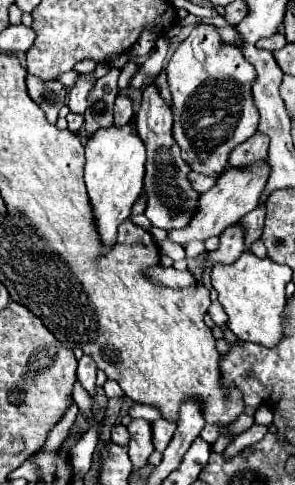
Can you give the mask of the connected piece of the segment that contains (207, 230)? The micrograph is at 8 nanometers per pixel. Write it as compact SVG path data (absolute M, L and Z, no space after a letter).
M259 161L247 167L237 167L237 169L229 169L227 173L223 173L217 183L201 195L201 205L197 209L197 217L193 217L193 225L189 225L189 229L175 229L169 233L169 239L185 245L193 239L209 239L213 235L219 235L225 231L225 227L237 223L243 215L247 215L249 211L253 211L257 207L257 201L267 185L267 179L271 175L271 165L269 161Z

